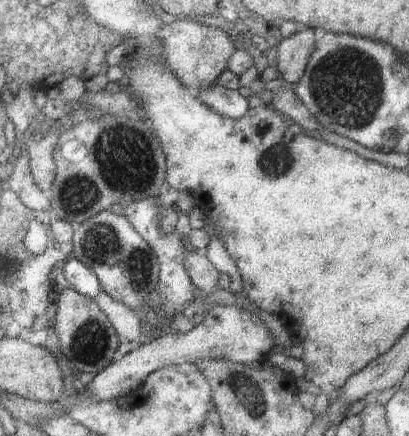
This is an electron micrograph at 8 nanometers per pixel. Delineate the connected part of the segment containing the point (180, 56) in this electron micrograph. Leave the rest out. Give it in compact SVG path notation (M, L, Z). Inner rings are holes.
M191 17L163 23L159 34L164 45L162 54L166 57L166 66L193 91L201 91L215 83L221 72L228 68L229 59L238 48L238 39L234 33L215 25L205 25Z

